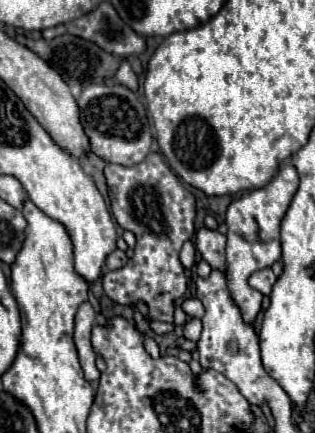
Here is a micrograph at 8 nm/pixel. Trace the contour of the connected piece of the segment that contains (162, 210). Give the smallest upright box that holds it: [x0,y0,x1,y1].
[103,153,195,323]

